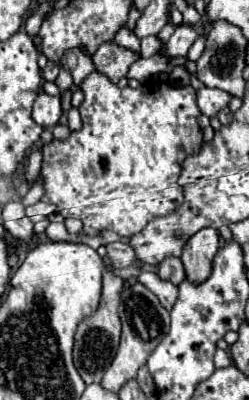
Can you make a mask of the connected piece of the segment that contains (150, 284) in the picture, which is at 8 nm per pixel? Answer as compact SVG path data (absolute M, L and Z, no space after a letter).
M140 272L138 274L138 282L144 284L166 310L172 310L176 298L178 298L178 286L174 286L172 282L164 282L158 278L158 274L152 272Z

